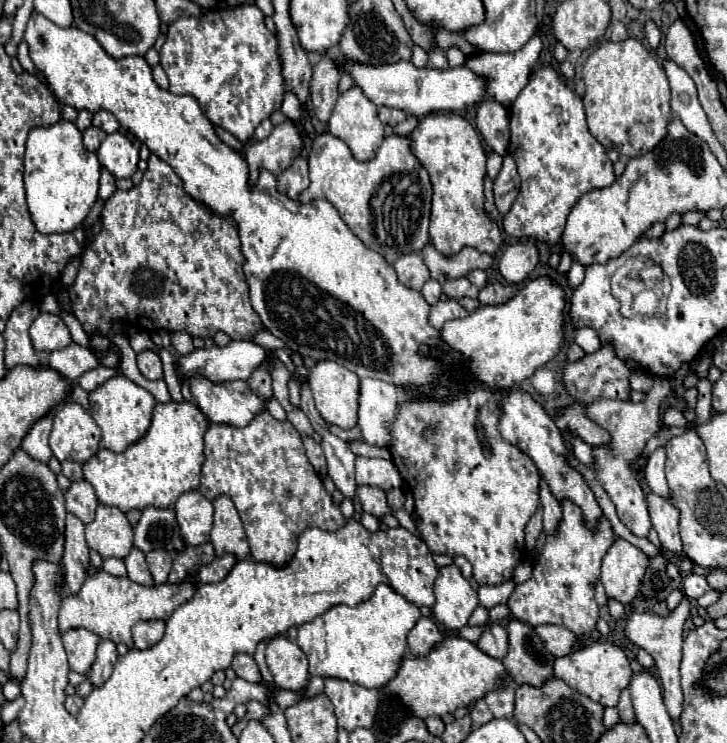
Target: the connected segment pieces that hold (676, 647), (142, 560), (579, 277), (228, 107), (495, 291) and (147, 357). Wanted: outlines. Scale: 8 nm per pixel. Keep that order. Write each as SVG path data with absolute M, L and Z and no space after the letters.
M684 598L668 618L660 618L656 614L630 614L626 618L626 628L624 628L624 634L630 642L634 642L636 646L640 646L648 654L652 654L658 674L660 674L660 682L662 682L664 704L674 720L678 720L680 712L682 712L682 688L680 688L678 668L680 668L680 658L682 658L682 626L684 626L684 620L688 618L688 614L690 614L690 602L688 602L688 598Z
M132 548L130 554L124 558L126 562L126 568L128 568L128 578L138 582L138 584L144 584L144 586L152 586L154 580L150 576L150 570L148 570L148 564L146 564L146 556L138 550L138 548Z
M572 262L572 268L570 268L570 272L568 272L568 286L570 288L578 288L578 284L582 284L582 280L584 280L584 268L578 264L578 262Z
M242 4L232 10L206 10L200 18L178 18L168 28L166 44L160 50L160 66L170 78L170 92L194 96L208 120L234 134L240 142L248 142L254 128L282 104L284 78L278 56L278 40L266 28L264 14L256 8L256 4Z
M486 284L482 290L480 290L480 296L478 296L478 300L480 300L480 304L492 304L492 306L496 306L496 304L506 304L510 298L514 296L514 290L512 290L512 286L508 286L508 284Z
M144 350L138 354L138 368L148 380L160 380L162 378L162 362L154 350Z

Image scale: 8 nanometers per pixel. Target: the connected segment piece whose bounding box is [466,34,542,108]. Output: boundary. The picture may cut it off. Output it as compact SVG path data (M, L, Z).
M536 34L530 42L526 42L518 52L508 54L492 54L492 52L480 52L466 60L466 66L482 76L488 78L488 96L492 96L496 102L500 102L504 108L510 108L520 90L528 84L528 78L532 74L532 68L540 56L542 50L542 38Z

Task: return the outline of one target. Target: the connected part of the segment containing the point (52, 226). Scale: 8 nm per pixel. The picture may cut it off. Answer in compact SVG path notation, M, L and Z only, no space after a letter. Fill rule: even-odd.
M60 120L48 128L34 128L26 140L24 186L30 216L42 234L70 232L80 226L98 198L100 162L94 152L82 144L80 130Z

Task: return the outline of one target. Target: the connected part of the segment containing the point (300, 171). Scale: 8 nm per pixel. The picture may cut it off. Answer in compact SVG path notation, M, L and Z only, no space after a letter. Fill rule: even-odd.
M296 158L284 172L278 174L278 190L284 192L288 198L296 200L302 190L308 188L308 162L304 158Z

